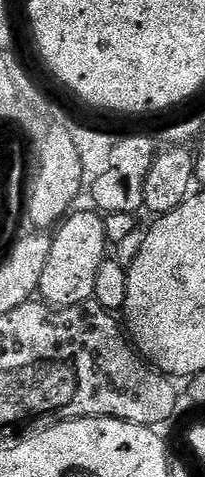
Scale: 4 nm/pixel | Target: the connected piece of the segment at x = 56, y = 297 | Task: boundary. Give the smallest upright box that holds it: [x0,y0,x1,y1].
[37,209,109,306]

